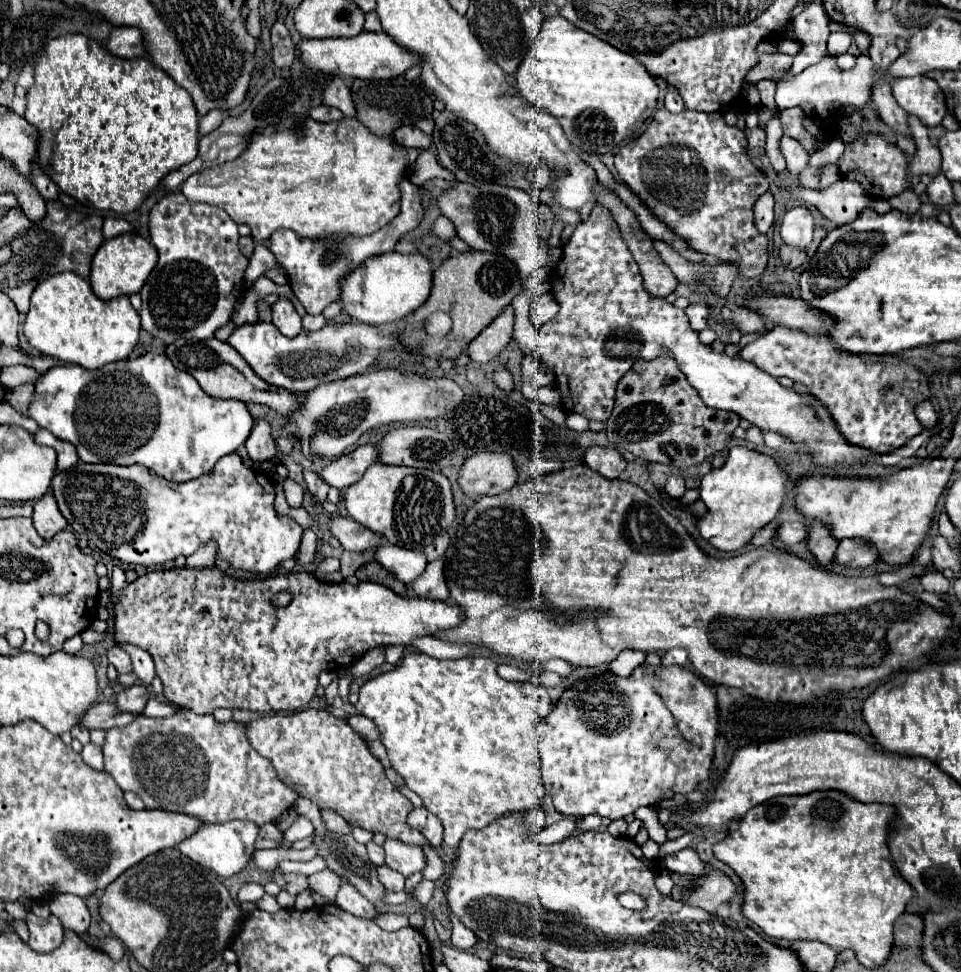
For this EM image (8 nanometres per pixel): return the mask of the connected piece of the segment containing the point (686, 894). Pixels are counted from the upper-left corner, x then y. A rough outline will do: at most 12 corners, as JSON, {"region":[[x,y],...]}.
{"region":[[710,864],[700,878],[672,872],[674,900],[716,912],[736,884]]}

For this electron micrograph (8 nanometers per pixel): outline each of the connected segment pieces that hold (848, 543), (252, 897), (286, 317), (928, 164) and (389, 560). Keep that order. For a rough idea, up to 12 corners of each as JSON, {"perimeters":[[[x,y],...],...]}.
{"perimeters":[[[840,540],[834,562],[866,568],[878,560],[872,544]],[[246,884],[238,892],[238,902],[256,902],[264,896],[264,886]],[[286,298],[272,304],[272,324],[288,338],[300,334],[302,318]],[[914,116],[910,130],[918,150],[910,158],[910,180],[938,174],[940,150],[930,144],[928,130]],[[380,546],[376,560],[404,584],[424,574],[422,552]]]}

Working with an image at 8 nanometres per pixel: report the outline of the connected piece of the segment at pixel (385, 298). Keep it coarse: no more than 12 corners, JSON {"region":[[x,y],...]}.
{"region":[[422,254],[368,258],[342,280],[344,310],[380,326],[432,288]]}

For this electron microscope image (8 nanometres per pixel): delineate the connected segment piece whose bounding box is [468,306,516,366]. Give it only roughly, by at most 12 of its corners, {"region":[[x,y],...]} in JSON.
{"region":[[514,308],[504,312],[468,344],[468,356],[482,366],[512,338]]}

